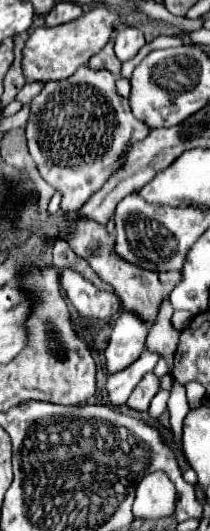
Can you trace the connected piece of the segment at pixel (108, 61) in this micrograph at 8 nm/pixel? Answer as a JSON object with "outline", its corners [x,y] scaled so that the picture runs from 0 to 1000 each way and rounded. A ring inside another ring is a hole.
{"outline":[[[533,72],[467,102],[448,102],[448,105],[429,109],[429,113],[438,113],[438,124],[429,124],[429,128],[505,128],[505,132],[524,132],[543,143],[562,143],[562,139],[571,139],[571,128],[581,128],[581,117],[552,109],[533,87],[543,87],[543,72]]]}

